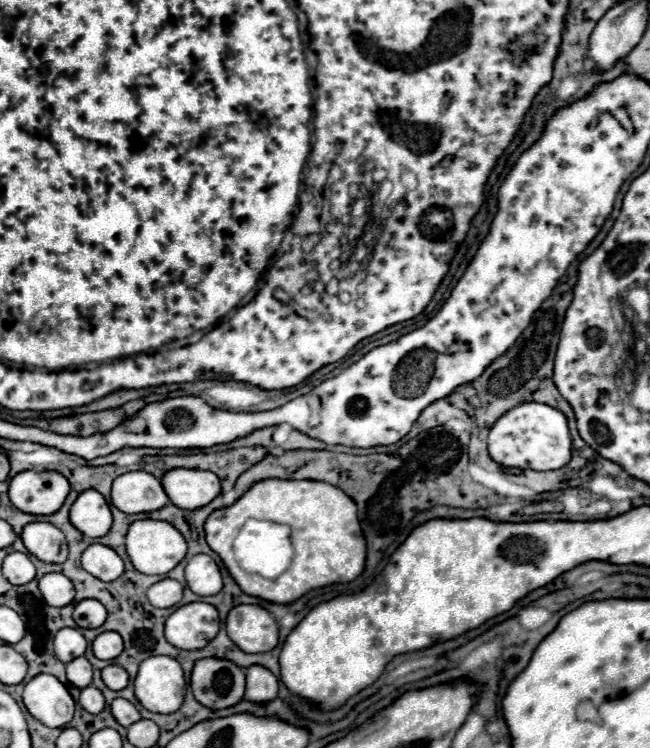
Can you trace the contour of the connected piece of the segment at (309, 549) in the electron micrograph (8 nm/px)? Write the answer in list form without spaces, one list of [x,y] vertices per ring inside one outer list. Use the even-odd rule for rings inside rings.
[[[260,481],[248,489],[232,507],[214,511],[206,525],[206,541],[220,555],[224,567],[238,583],[238,587],[258,599],[290,605],[312,589],[320,589],[334,583],[350,583],[364,571],[366,563],[366,545],[360,521],[356,515],[356,503],[334,485],[322,481]],[[246,519],[268,519],[274,523],[284,523],[292,529],[292,545],[296,555],[286,573],[278,579],[264,579],[260,575],[246,573],[240,569],[232,543],[246,523]]]

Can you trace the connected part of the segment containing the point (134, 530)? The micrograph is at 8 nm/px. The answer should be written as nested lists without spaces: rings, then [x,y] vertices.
[[[140,519],[134,521],[126,535],[126,549],[132,565],[146,575],[166,575],[172,571],[186,555],[186,541],[176,527],[168,521],[154,521],[154,519]]]

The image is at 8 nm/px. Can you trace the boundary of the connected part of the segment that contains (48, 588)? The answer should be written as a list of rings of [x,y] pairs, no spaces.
[[[48,573],[38,581],[40,593],[50,607],[66,607],[74,601],[74,585],[62,573]]]

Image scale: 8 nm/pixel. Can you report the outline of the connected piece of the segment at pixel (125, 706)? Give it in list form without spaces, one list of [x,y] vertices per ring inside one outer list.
[[[114,699],[112,705],[110,705],[110,709],[112,709],[112,715],[116,717],[116,721],[122,727],[130,727],[132,723],[136,723],[136,721],[142,719],[142,715],[138,713],[138,709],[130,701],[126,701],[126,699]]]

